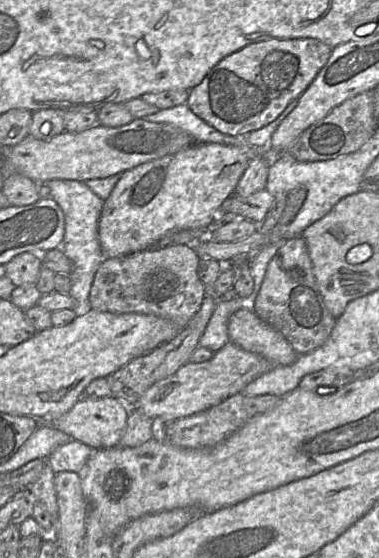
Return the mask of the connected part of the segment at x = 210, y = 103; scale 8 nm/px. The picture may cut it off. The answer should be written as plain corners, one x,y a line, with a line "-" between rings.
313,38
270,39
252,43
227,55
212,67
201,83
189,90
186,105
221,133
245,136
273,122
291,101
299,98
326,64
332,49

